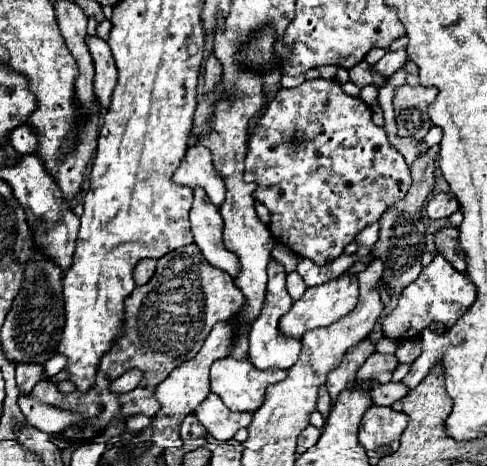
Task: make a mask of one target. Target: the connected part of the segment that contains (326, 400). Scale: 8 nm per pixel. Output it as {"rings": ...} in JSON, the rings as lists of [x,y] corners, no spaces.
{"rings":[[[325,387],[319,389],[319,399],[317,399],[317,411],[327,419],[329,417],[329,411],[331,411],[331,397],[327,393]]]}

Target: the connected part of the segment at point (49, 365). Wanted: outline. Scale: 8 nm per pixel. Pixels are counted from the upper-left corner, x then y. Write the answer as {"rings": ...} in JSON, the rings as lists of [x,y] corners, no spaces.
{"rings":[[[56,354],[46,362],[44,369],[47,372],[49,378],[51,378],[64,369],[66,363],[66,357],[63,357],[61,354]]]}

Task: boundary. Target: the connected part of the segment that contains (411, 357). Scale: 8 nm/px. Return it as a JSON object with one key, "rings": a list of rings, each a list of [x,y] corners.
{"rings":[[[409,339],[409,341],[401,341],[397,347],[395,357],[399,359],[399,363],[413,363],[421,353],[421,339]]]}

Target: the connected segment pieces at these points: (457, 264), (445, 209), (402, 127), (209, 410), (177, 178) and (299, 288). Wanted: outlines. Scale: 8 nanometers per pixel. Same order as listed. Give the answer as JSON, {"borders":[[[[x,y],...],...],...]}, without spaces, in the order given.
{"borders":[[[[443,227],[435,233],[435,247],[437,247],[437,253],[443,255],[459,273],[465,273],[467,265],[465,265],[465,259],[455,251],[457,247],[457,235],[459,231],[455,227]]],[[[437,193],[425,207],[427,215],[431,219],[443,219],[443,217],[451,217],[455,211],[459,209],[457,199],[451,193]]],[[[401,85],[395,89],[393,107],[395,107],[395,119],[401,137],[423,139],[427,135],[427,131],[431,129],[427,107],[429,103],[435,101],[435,97],[437,97],[435,87]]],[[[215,395],[209,397],[195,411],[199,423],[219,441],[229,441],[241,427],[249,427],[251,413],[231,413],[225,403]]],[[[193,145],[187,149],[183,163],[179,165],[179,169],[173,175],[173,181],[179,185],[187,185],[191,189],[203,187],[205,193],[209,195],[211,203],[217,207],[225,199],[223,179],[219,179],[217,171],[213,167],[213,161],[211,161],[211,153],[203,145]]],[[[293,271],[293,273],[287,275],[287,291],[289,291],[289,295],[291,295],[293,301],[301,299],[301,295],[305,293],[305,289],[307,289],[307,285],[303,283],[303,279],[301,279],[301,275],[297,271]]]]}

